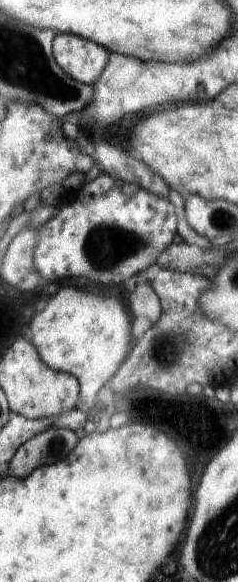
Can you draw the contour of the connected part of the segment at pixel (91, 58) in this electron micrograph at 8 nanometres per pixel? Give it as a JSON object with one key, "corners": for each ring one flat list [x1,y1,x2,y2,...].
{"corners":[[56,33,52,42,55,65,72,79,85,85,98,82,110,62,111,52,89,39]]}

